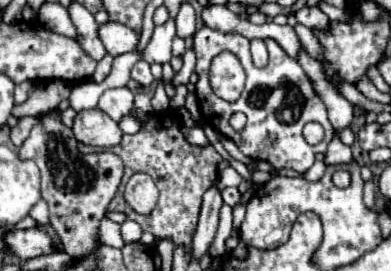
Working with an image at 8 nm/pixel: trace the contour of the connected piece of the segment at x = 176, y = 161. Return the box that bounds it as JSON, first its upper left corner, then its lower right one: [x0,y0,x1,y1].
[108,112,222,246]

